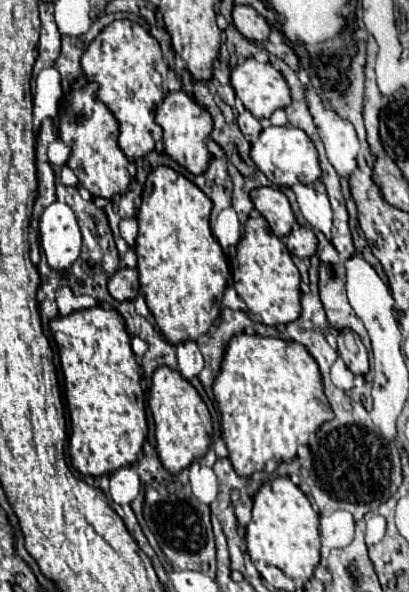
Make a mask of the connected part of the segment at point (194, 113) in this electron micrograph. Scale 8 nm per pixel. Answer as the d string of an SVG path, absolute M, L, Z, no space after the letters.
M184 90L178 92L170 92L162 104L158 104L156 108L156 122L162 126L164 130L164 152L178 162L180 166L184 166L186 170L190 170L192 174L202 174L208 168L210 162L210 152L206 148L208 140L210 140L210 132L212 132L212 118L210 114L198 106Z

